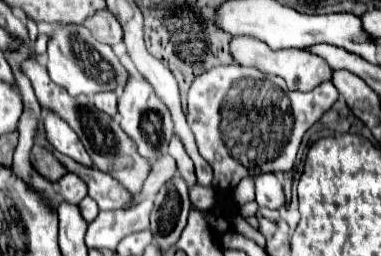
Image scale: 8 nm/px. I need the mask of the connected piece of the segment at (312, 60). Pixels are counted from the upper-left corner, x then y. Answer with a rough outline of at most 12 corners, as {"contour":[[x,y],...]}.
{"contour":[[247,36],[229,42],[233,60],[313,90],[331,68],[307,50],[273,50]]}

